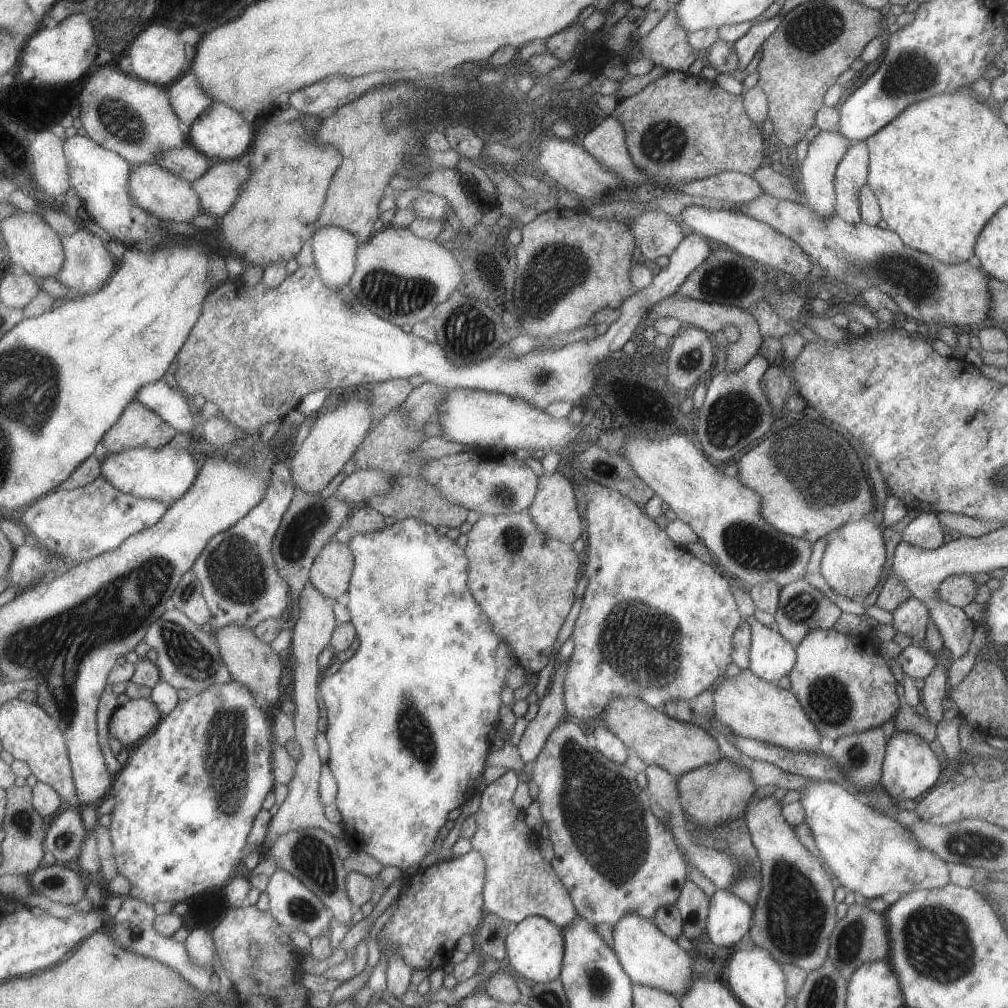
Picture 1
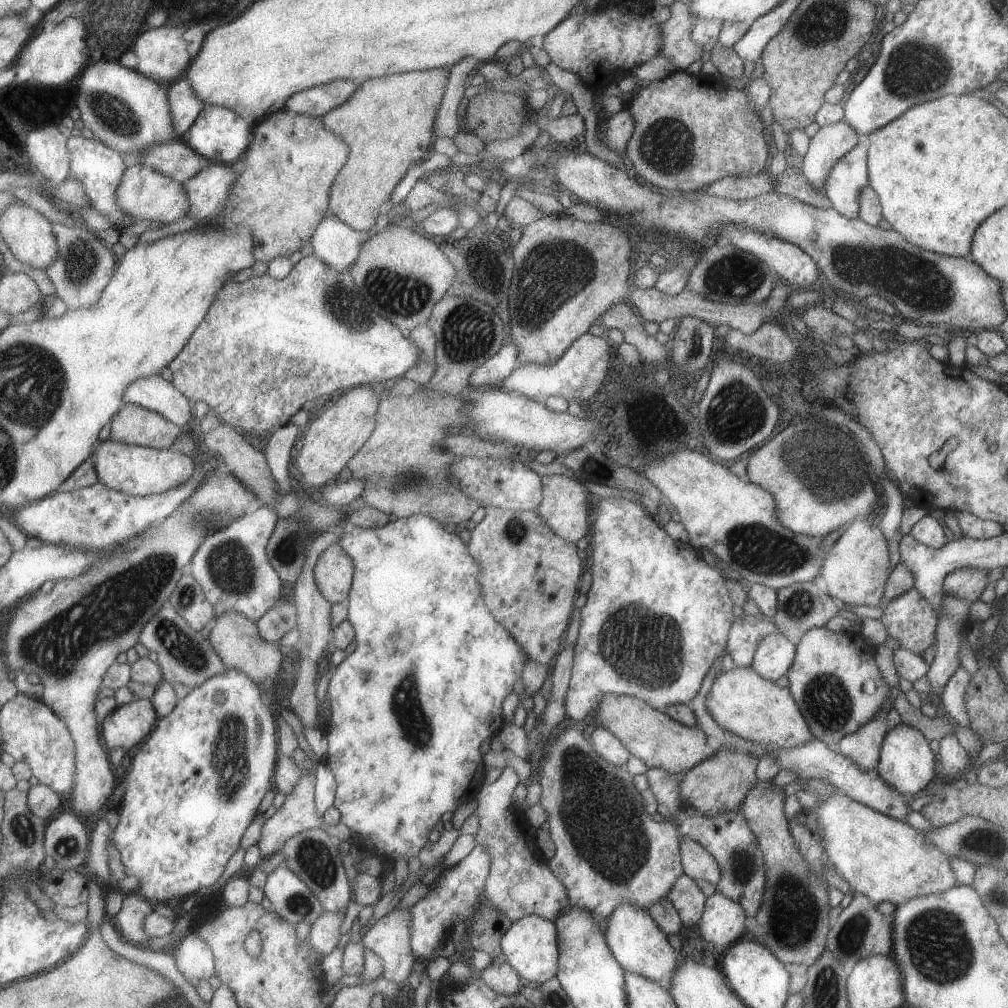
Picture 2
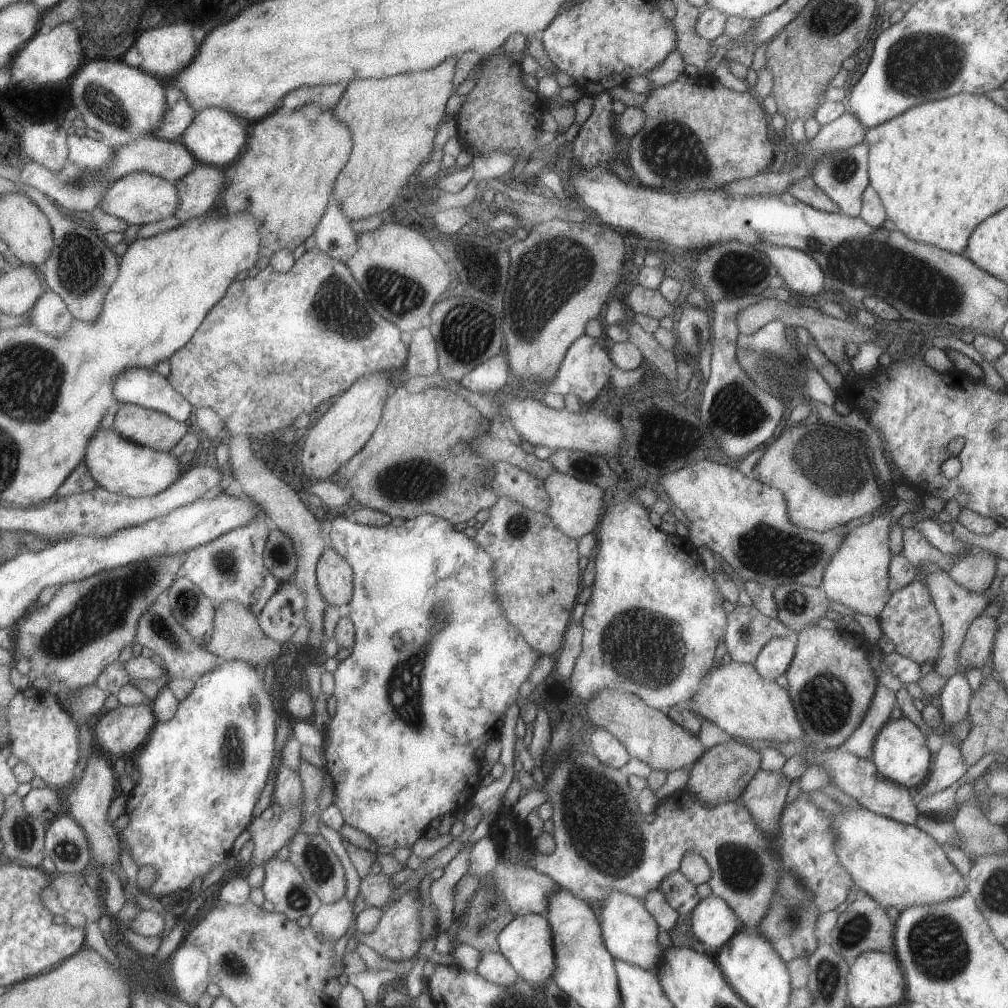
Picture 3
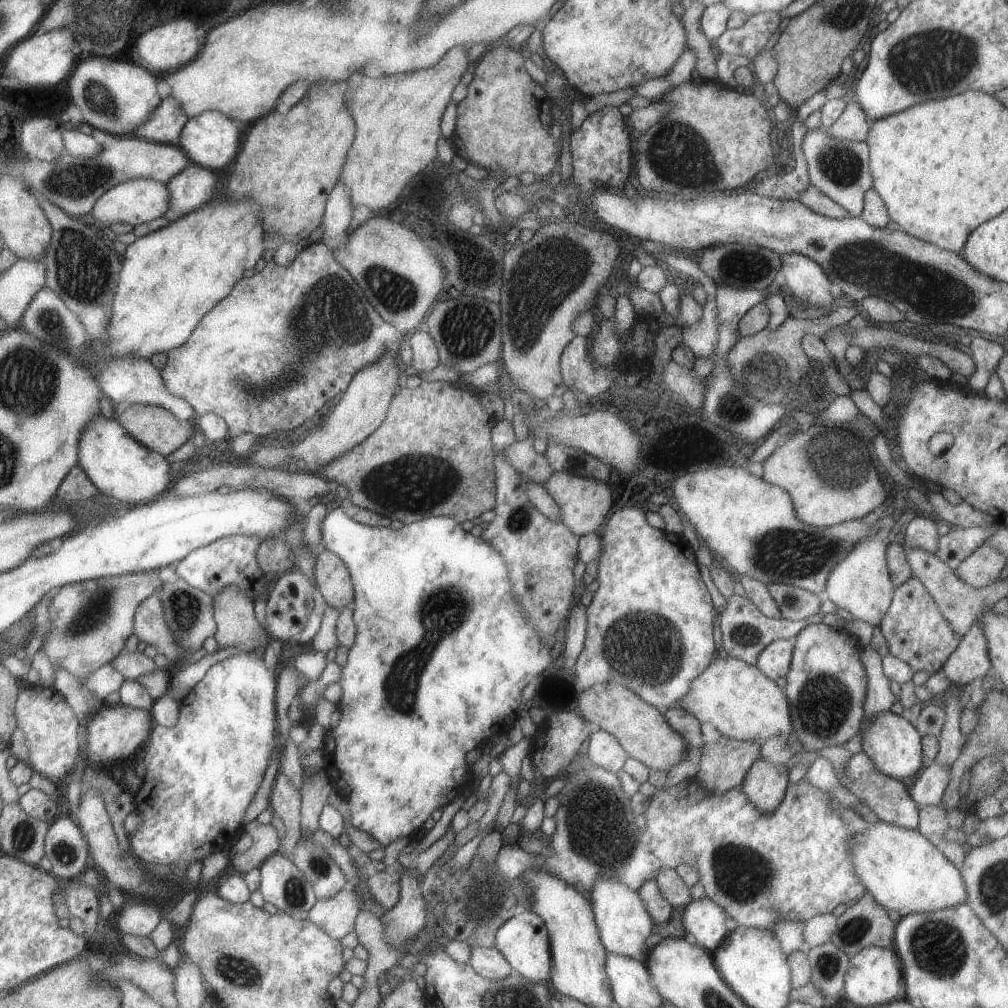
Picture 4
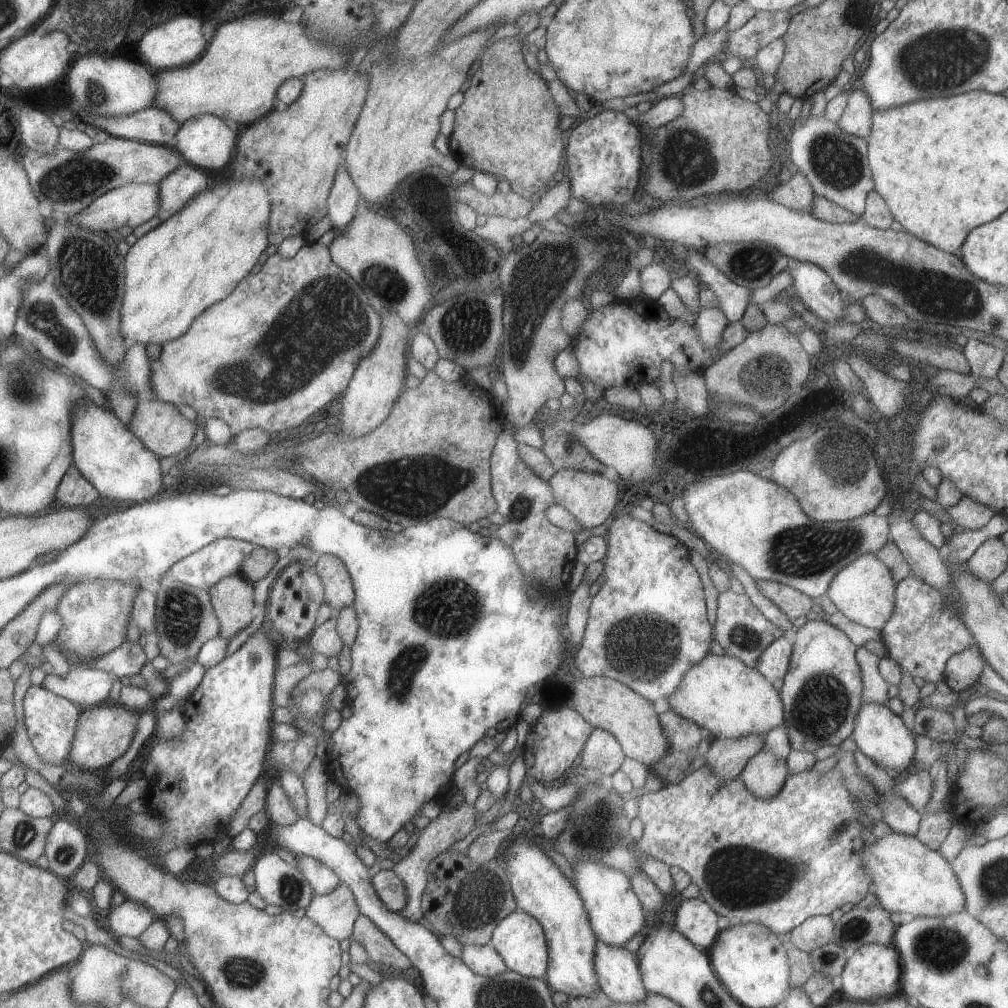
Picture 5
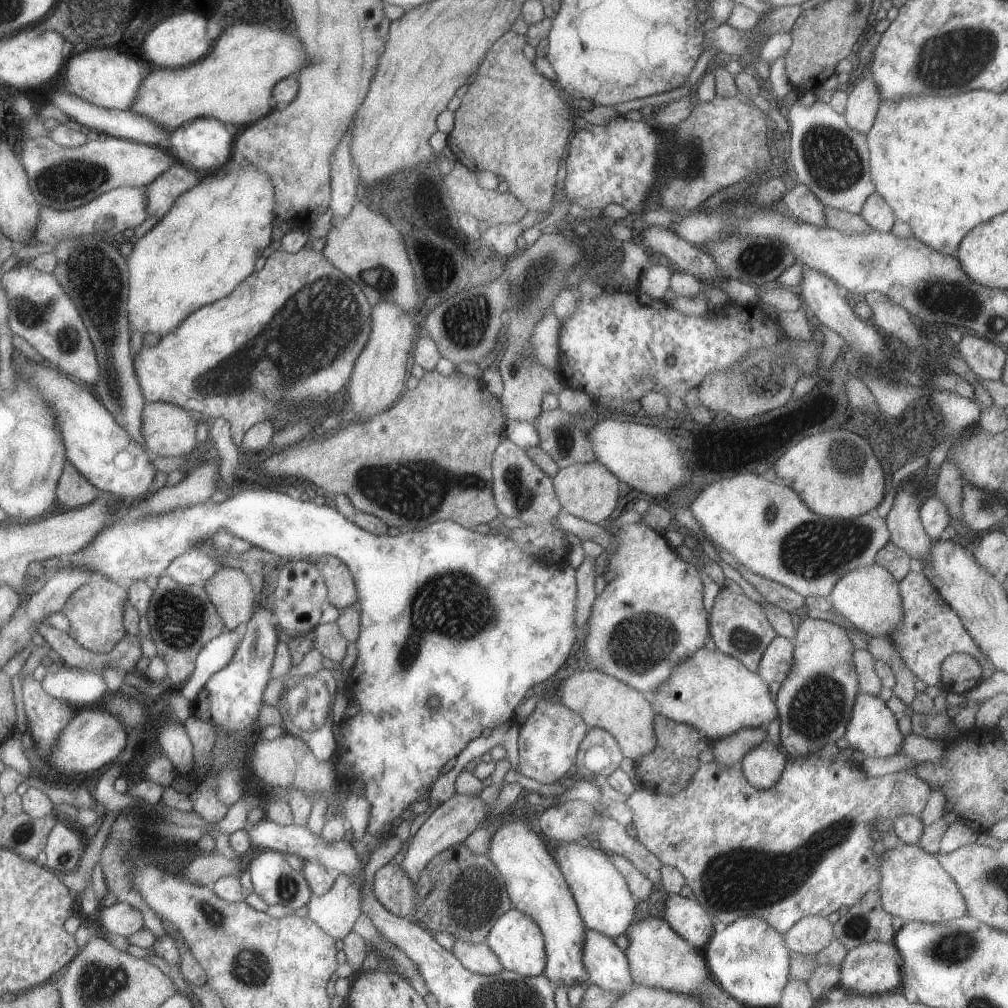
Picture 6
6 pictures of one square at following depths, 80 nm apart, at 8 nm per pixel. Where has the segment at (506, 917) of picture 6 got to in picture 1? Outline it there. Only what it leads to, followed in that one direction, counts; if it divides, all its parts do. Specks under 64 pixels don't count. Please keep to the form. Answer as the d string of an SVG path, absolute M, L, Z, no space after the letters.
M545 917L523 918L505 937L506 959L511 969L533 983L548 983L559 978L563 958L563 936L560 927Z

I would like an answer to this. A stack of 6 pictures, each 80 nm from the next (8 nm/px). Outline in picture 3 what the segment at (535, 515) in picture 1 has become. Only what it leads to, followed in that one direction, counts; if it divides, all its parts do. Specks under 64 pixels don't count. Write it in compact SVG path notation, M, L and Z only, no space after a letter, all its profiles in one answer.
M555 470L545 478L543 484L548 496L548 508L545 514L561 532L575 540L584 534L593 532L595 524L599 524L597 523L599 516L602 516L605 510L603 507L605 506L603 503L604 489Z

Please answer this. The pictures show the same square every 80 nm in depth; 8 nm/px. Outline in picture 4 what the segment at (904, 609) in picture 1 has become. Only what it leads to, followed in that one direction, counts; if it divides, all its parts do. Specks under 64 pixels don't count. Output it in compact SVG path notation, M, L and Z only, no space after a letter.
M913 576L894 587L889 608L880 620L880 632L891 656L905 662L913 672L923 670L930 675L943 668L945 660L962 639L943 618L925 585Z

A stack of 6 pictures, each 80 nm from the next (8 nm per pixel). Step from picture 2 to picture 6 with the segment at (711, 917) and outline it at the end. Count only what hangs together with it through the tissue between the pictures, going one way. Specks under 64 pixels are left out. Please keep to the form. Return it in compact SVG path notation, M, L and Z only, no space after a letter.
M679 893L668 895L661 916L682 939L700 951L716 929L714 920L694 898L685 898Z

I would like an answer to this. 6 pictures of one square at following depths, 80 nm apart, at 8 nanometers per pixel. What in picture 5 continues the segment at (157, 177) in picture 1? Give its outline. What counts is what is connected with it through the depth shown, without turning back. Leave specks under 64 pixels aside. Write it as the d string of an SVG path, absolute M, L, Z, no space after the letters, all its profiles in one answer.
M127 183L114 189L108 190L105 194L98 196L89 206L82 211L76 212L68 218L68 223L95 231L100 234L113 232L121 226L130 226L132 229L143 222L147 222L156 214L158 207L158 186L149 183Z

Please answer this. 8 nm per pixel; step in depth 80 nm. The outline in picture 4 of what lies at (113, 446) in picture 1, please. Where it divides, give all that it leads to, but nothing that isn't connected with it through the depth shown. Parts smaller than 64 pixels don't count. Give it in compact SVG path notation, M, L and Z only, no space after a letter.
M124 405L116 409L115 418L137 442L164 457L179 450L196 430L191 421L179 420L157 405Z

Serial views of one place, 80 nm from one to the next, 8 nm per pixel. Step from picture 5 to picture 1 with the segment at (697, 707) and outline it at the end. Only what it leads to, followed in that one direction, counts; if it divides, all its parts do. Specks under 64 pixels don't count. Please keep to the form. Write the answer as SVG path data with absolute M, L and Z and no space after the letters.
M748 669L737 676L724 676L713 686L715 718L732 734L742 738L762 741L791 750L791 752L820 753L821 734L801 709L797 698L788 690L763 682Z

